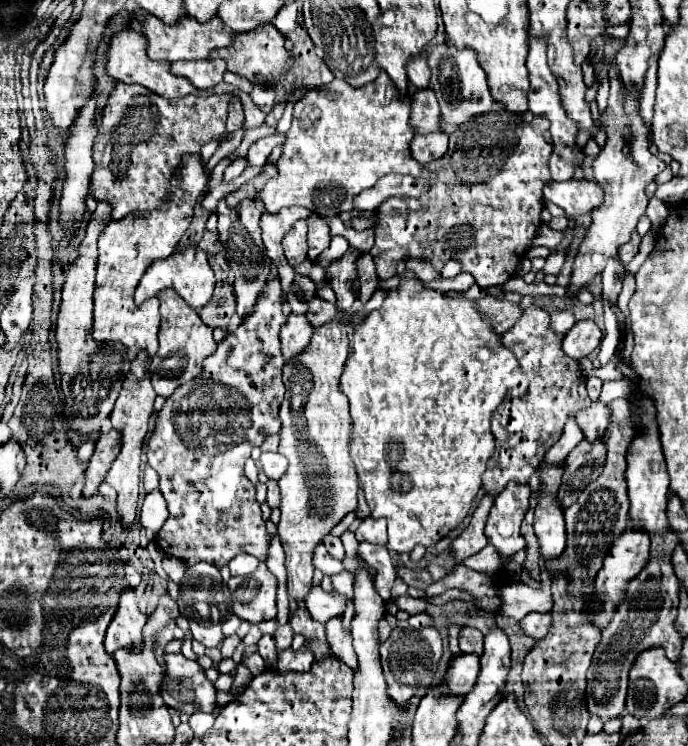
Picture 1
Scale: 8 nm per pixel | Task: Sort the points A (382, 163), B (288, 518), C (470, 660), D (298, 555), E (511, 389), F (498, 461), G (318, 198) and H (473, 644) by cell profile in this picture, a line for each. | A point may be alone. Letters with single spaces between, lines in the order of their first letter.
A G
B D
C
E
F
H

